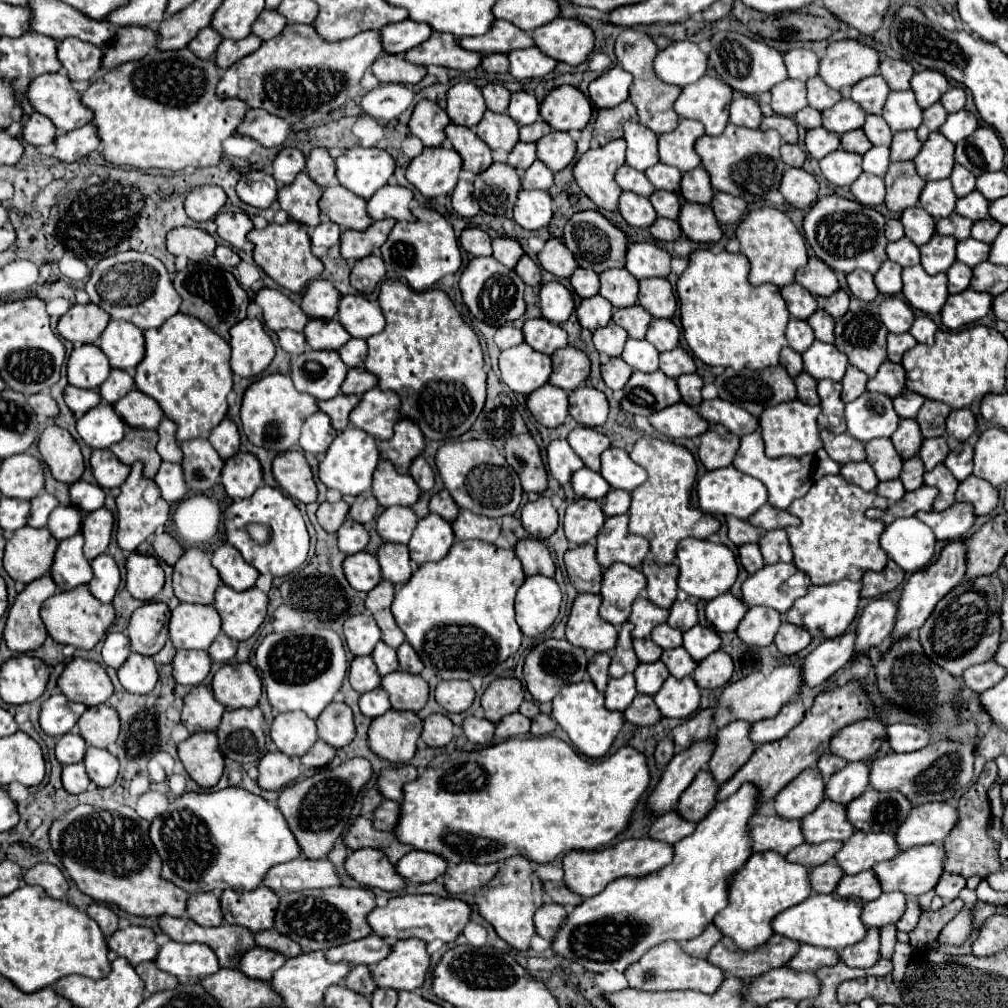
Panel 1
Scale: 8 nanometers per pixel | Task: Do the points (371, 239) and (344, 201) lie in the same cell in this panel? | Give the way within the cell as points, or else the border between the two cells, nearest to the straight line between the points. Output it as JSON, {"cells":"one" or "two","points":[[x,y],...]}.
{"cells":"two","points":[[342,230],[352,229],[357,231],[366,231],[373,224],[373,221]]}

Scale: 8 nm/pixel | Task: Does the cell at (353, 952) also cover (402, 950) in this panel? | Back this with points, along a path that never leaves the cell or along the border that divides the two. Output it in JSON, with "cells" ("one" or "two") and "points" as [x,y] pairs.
{"cells":"two","points":[[370,966],[376,965],[377,963],[379,963],[379,961],[385,959],[385,957],[388,957],[390,955],[390,952],[392,951],[393,943]]}

